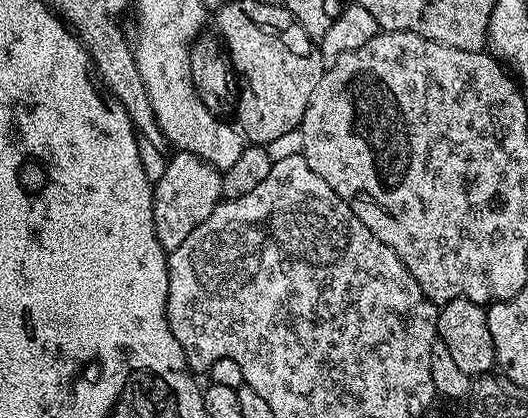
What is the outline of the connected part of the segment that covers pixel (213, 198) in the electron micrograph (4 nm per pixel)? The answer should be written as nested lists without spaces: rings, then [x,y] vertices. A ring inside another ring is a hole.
[[[179,151],[171,155],[173,157],[169,159],[164,174],[155,178],[152,190],[154,231],[158,235],[158,243],[162,243],[165,251],[182,247],[190,231],[197,229],[222,200],[221,170],[206,164],[198,155]]]

